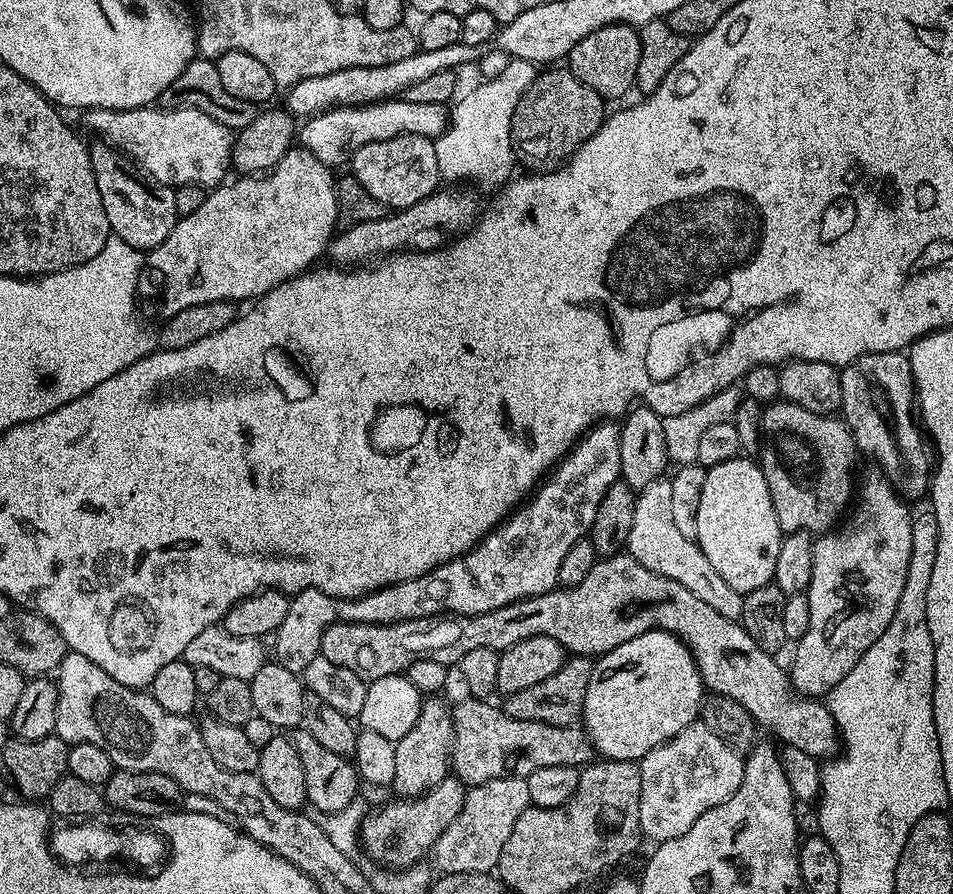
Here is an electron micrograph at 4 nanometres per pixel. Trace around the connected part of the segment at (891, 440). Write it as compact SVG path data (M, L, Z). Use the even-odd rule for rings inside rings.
M904 352L866 354L840 369L840 381L840 412L857 449L876 463L873 465L888 477L905 501L913 502L923 496L925 499L930 492L934 464L931 459L928 461L929 449L921 429L912 425L916 387L907 355Z

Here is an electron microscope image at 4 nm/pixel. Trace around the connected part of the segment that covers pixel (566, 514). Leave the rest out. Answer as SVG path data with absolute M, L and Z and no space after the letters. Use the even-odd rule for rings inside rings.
M619 423L593 424L576 441L576 445L560 459L560 463L540 481L538 487L524 503L509 512L496 529L486 533L469 552L447 560L433 572L427 572L418 578L410 578L406 582L379 588L353 600L339 600L336 596L322 594L322 590L313 588L295 593L288 601L286 618L282 618L282 626L278 626L274 634L275 663L286 666L286 670L291 672L303 674L306 666L310 666L314 658L321 656L322 634L326 634L326 630L335 624L397 624L407 620L427 620L435 617L441 610L454 616L477 616L552 591L558 585L558 569L562 567L562 558L570 551L570 546L574 546L574 542L585 539L589 535L594 514L598 511L603 495L610 486L620 480L619 441Z

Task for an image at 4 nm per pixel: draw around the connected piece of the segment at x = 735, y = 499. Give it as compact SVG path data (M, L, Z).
M738 455L730 462L718 462L718 466L708 469L706 486L702 486L702 502L698 502L695 541L702 554L706 554L710 566L722 574L730 587L743 594L773 583L781 539L770 486L766 486L766 478L755 459Z

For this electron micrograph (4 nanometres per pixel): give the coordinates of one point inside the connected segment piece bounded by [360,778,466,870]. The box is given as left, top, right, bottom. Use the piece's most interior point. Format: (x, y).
(399, 834)

